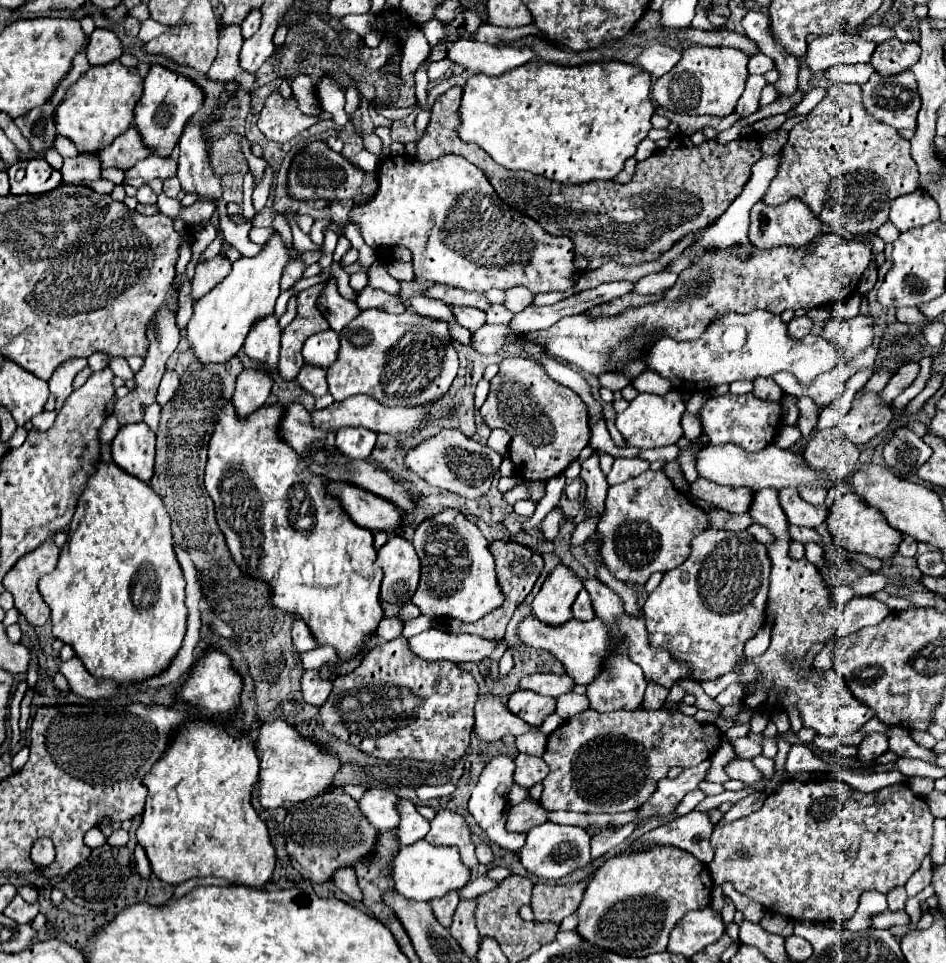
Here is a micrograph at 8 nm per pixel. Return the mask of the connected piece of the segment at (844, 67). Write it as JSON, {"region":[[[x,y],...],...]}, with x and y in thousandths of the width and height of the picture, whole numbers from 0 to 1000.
{"region":[[[886,66],[875,73],[875,81],[882,85],[903,85],[913,87],[922,79],[924,71],[920,66]]]}

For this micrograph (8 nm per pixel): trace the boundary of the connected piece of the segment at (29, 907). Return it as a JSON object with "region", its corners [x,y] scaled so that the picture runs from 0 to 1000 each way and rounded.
{"region":[[[17,928],[17,930],[15,930],[15,935],[6,941],[4,949],[6,949],[8,953],[13,953],[13,955],[21,957],[21,960],[27,960],[27,957],[32,957],[32,955],[40,949],[40,937],[30,939],[30,937],[25,937],[25,935],[23,935],[23,930],[19,930],[19,928]]]}

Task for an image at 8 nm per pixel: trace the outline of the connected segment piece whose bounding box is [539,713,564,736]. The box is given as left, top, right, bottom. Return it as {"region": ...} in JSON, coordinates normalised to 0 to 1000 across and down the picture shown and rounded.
{"region":[[[582,741],[571,754],[570,758],[575,761],[577,764],[580,764],[586,758],[591,756],[596,749],[588,741]]]}

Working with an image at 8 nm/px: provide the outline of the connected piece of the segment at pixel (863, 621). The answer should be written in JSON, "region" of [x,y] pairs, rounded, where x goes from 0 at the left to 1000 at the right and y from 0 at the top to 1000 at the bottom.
{"region":[[[905,619],[894,629],[892,644],[886,650],[884,660],[890,663],[890,660],[896,660],[896,658],[901,658],[901,656],[905,656],[905,654],[909,654],[913,650],[928,648],[939,638],[941,638],[941,631],[934,625],[930,625],[926,621],[920,621],[920,619]]]}

